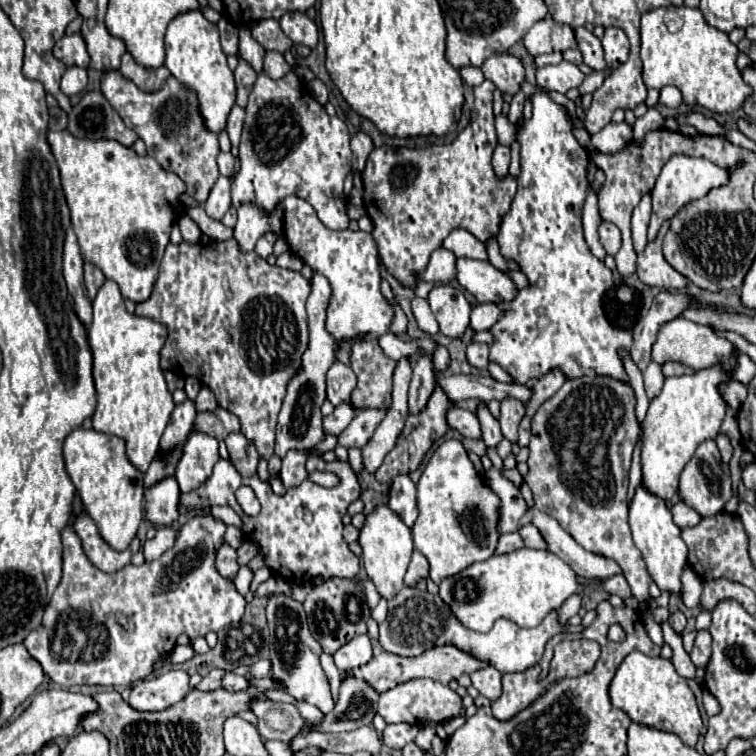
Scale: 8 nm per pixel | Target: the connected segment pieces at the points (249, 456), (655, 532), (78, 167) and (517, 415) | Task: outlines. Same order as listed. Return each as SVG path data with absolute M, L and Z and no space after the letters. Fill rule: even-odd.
M230 433L226 437L226 447L230 453L230 461L234 463L234 467L242 473L242 475L254 475L256 467L258 467L258 451L256 445L246 439L242 433Z
M642 483L636 487L636 493L630 503L630 529L632 529L634 545L642 551L648 573L652 575L660 591L680 593L680 575L688 565L688 547L682 541L680 527L672 521L672 513L666 507L666 501L650 493Z
M50 131L48 143L58 161L62 175L62 189L72 213L72 227L78 237L82 257L102 269L106 279L118 283L122 295L130 301L146 301L152 293L152 285L158 275L158 267L164 249L170 241L170 229L174 219L184 211L182 193L186 193L184 181L162 169L150 155L136 155L134 149L124 147L114 139L78 139L68 131ZM138 241L150 241L150 261L138 253Z
M506 397L500 409L500 425L502 425L502 435L510 443L518 441L518 423L522 417L524 417L524 403L514 397Z

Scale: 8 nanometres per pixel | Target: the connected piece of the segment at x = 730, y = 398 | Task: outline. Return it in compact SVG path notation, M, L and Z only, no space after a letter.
M738 381L724 383L724 385L720 387L720 391L722 391L726 403L728 403L734 411L738 411L740 405L742 405L742 401L746 399L746 387L744 387L742 383L738 383Z

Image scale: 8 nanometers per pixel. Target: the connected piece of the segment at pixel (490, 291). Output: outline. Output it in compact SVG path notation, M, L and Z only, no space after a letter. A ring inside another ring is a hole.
M458 257L456 271L456 281L460 287L472 293L478 303L510 301L516 295L516 285L510 281L510 277L506 277L488 261Z

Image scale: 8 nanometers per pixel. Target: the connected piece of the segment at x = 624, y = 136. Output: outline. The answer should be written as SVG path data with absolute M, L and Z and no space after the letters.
M608 123L600 133L592 137L592 147L602 153L616 153L632 139L632 127L628 123Z

